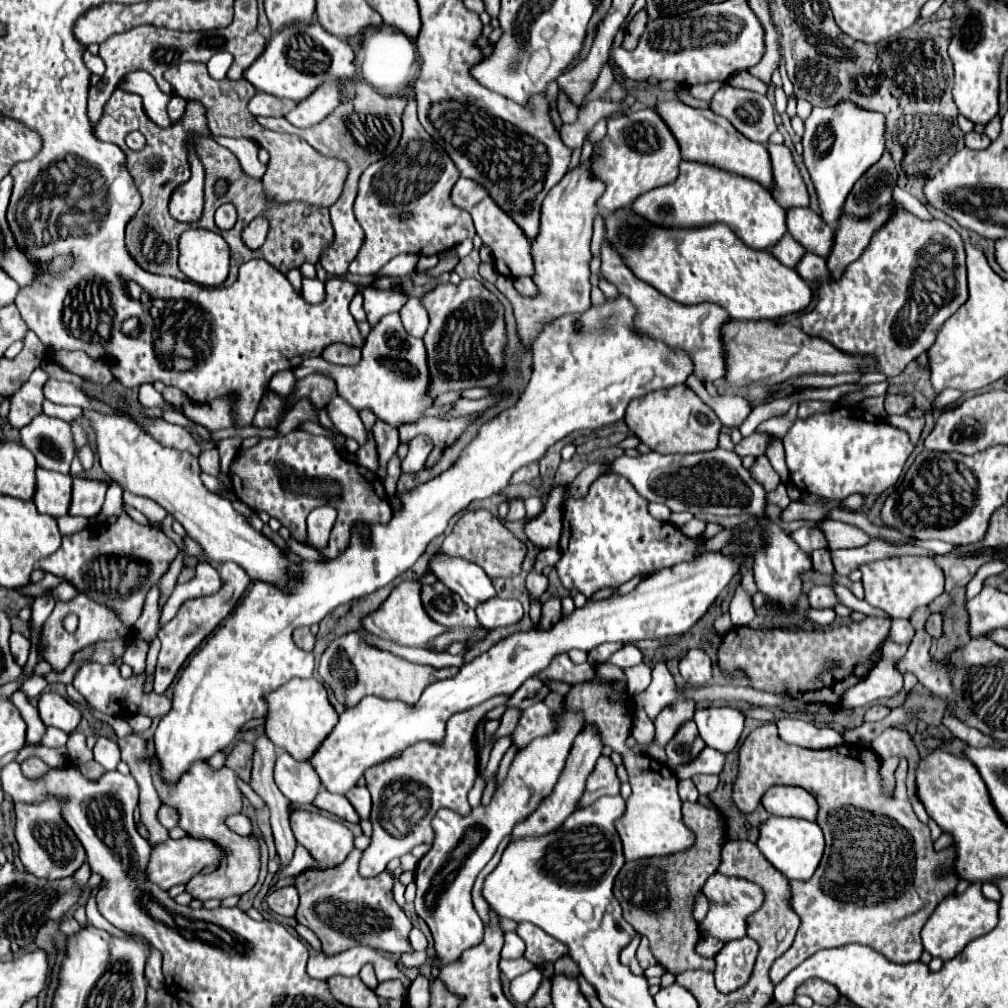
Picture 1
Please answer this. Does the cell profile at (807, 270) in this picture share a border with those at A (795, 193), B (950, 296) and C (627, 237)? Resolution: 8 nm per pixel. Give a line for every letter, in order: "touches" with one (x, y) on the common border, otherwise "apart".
A: apart
B: touches (823, 280)
C: touches (802, 278)

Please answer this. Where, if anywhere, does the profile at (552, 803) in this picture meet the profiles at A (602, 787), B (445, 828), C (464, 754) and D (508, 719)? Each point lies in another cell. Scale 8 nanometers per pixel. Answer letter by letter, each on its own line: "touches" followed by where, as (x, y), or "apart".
A: touches (587, 779)
B: touches (554, 784)
C: apart
D: apart

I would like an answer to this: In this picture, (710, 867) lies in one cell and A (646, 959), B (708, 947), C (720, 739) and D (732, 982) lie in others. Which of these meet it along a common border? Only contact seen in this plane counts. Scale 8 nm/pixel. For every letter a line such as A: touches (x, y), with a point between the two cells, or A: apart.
A: touches (650, 948)
B: touches (700, 953)
C: apart
D: touches (715, 964)

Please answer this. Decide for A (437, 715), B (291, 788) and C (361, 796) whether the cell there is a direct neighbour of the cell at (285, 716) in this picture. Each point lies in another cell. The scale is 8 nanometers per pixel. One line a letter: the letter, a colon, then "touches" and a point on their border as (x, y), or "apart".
A: touches (325, 737)
B: touches (293, 757)
C: apart

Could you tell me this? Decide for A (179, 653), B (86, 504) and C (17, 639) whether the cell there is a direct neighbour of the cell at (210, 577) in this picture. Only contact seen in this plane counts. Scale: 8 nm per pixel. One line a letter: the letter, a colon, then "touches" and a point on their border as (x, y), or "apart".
A: touches (196, 597)
B: apart
C: apart

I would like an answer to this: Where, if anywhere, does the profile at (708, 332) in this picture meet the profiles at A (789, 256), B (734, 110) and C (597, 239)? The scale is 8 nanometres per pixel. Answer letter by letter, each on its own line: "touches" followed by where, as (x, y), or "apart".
A: apart
B: apart
C: touches (600, 248)

